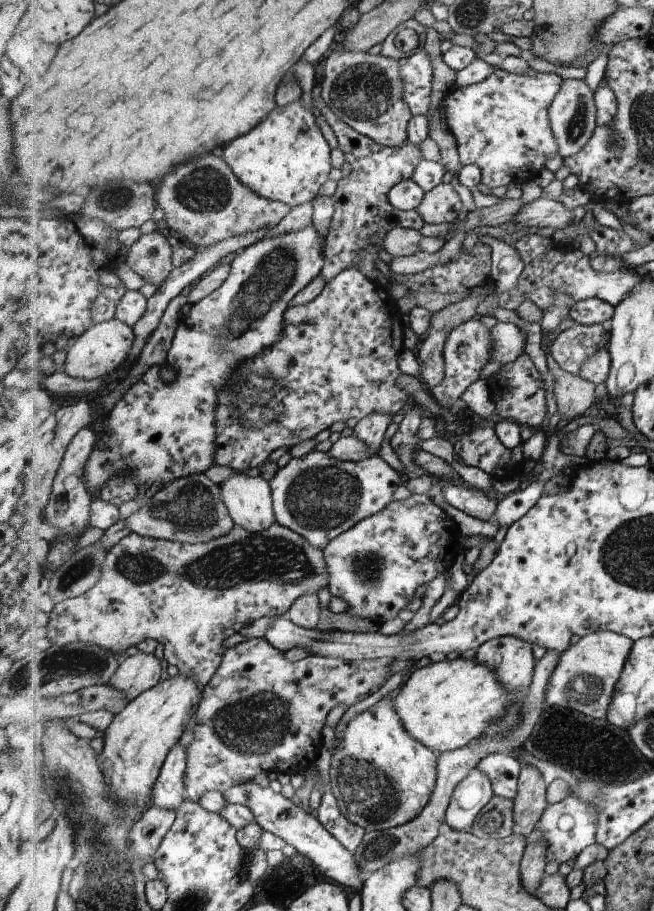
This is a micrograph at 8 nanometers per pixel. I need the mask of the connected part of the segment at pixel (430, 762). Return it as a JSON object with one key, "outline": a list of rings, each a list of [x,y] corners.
{"outline":[[[383,698],[352,718],[345,726],[342,738],[335,744],[331,758],[328,789],[334,793],[345,817],[368,832],[386,831],[417,819],[428,806],[438,780],[439,755],[408,732],[394,700]]]}

